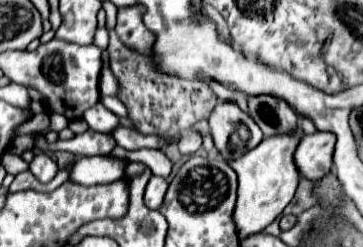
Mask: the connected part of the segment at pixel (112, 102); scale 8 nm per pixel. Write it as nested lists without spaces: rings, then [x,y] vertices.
[[[101,96],[100,102],[119,118],[126,117],[128,114],[124,104],[122,104],[122,102],[120,102],[116,97]]]

